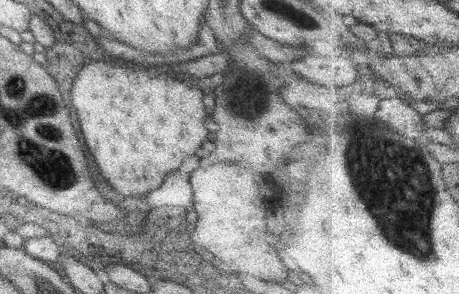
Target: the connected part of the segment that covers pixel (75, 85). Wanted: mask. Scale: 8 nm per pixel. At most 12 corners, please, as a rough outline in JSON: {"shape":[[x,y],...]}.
{"shape":[[91,60],[72,80],[87,153],[121,196],[209,134],[197,88]]}

